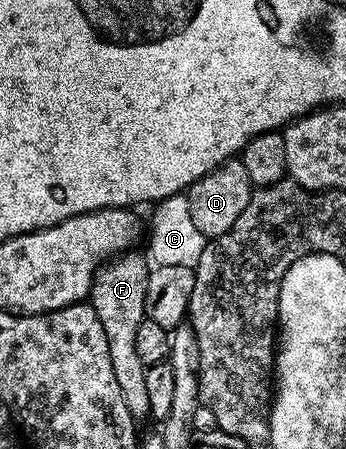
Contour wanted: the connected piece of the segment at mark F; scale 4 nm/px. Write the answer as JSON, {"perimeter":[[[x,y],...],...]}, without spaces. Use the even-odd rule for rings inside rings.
{"perimeter":[[[136,254],[115,256],[101,266],[92,282],[90,302],[94,313],[98,313],[98,321],[102,321],[102,329],[106,329],[106,345],[110,345],[110,365],[114,365],[114,378],[118,381],[118,389],[122,389],[122,401],[126,401],[126,409],[130,409],[133,419],[143,421],[150,416],[150,400],[146,390],[146,367],[138,357],[135,339],[138,325],[142,325],[146,317],[146,281],[150,263],[144,255],[145,260]]]}

